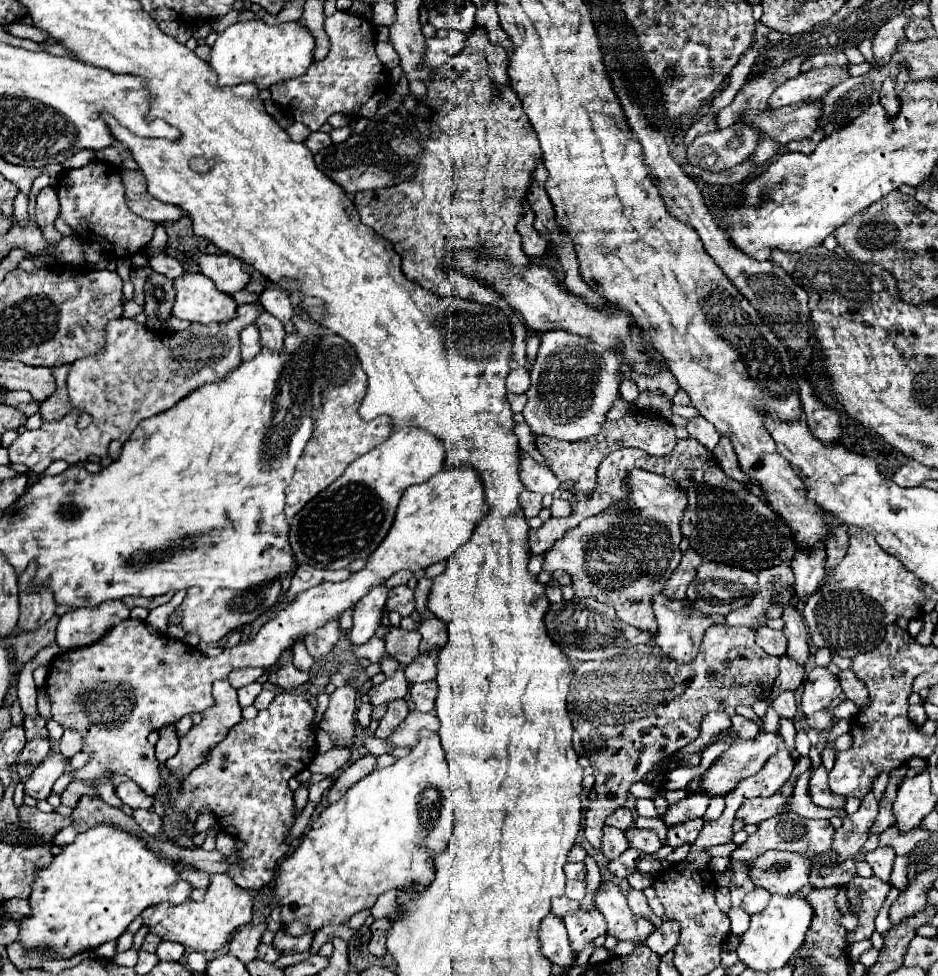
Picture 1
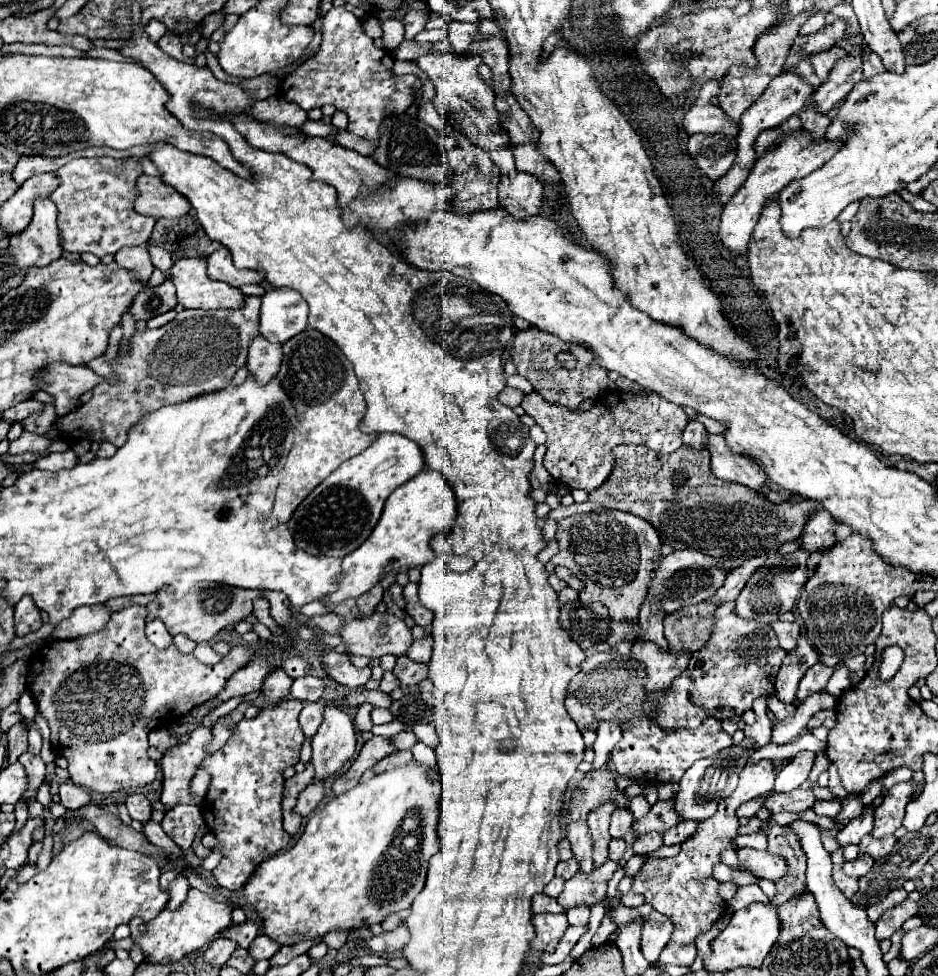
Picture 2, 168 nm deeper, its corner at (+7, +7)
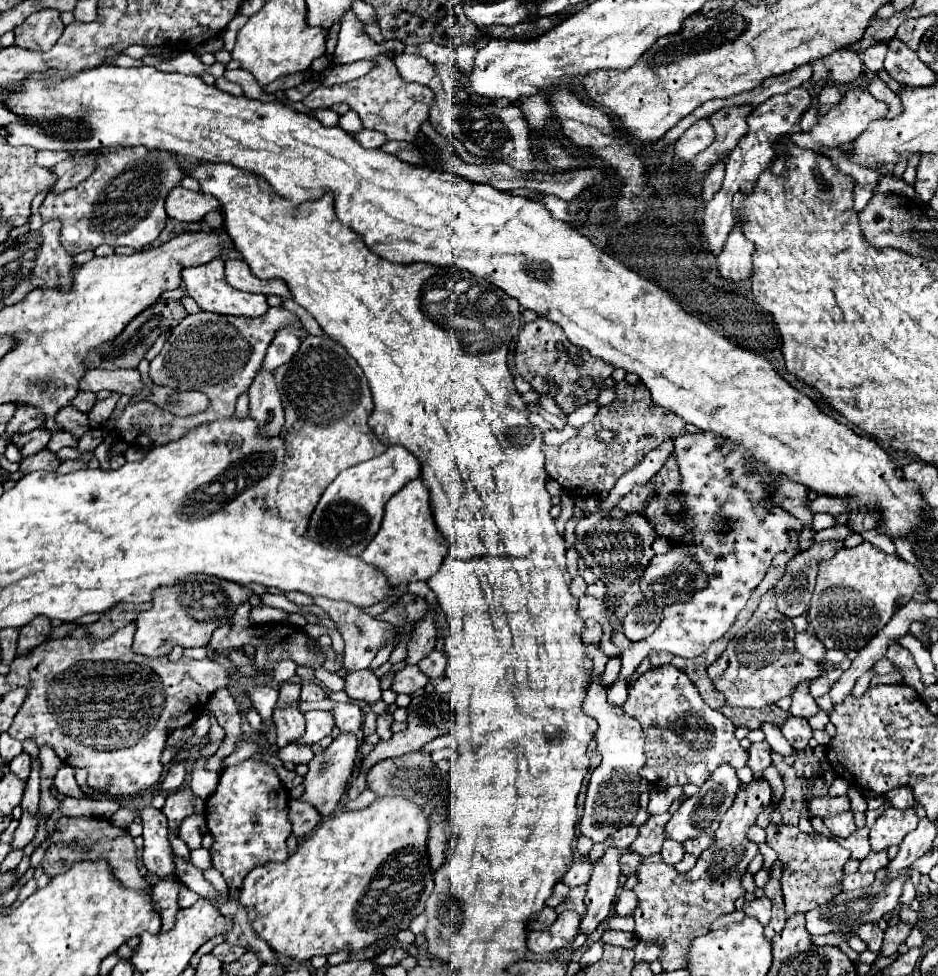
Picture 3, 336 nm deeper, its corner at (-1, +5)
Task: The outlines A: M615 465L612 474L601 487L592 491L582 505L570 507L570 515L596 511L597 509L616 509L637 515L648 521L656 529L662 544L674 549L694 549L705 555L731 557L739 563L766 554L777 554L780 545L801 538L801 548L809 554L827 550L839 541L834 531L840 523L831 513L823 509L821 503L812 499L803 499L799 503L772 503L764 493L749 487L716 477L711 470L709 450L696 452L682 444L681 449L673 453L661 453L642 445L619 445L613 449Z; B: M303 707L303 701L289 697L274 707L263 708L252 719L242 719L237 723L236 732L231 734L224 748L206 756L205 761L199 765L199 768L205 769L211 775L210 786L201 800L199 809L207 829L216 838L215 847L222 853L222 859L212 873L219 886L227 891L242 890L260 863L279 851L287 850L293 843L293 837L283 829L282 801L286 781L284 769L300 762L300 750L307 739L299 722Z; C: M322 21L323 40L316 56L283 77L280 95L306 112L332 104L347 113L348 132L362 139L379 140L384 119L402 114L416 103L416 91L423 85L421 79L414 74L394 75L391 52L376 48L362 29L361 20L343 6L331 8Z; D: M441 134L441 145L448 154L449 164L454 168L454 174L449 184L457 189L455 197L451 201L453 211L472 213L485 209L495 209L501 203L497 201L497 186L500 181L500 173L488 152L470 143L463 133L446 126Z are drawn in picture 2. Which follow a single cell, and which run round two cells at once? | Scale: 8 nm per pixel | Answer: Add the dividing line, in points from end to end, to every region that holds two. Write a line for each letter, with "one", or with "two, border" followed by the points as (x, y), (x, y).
A: two, border (822, 508), (806, 521), (800, 535), (801, 537)
B: one
C: one
D: one

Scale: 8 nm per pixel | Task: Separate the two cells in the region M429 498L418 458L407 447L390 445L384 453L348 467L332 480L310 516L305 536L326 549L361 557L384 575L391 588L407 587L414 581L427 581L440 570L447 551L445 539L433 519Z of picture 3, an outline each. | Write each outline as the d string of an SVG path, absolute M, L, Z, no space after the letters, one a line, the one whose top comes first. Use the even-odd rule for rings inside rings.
M388 446L384 453L348 467L332 480L310 516L305 536L326 549L361 555L380 529L388 500L418 477L421 477L418 458L407 447Z
M421 477L407 483L386 503L378 533L359 555L365 563L384 575L391 588L407 587L414 581L427 581L440 570L447 547L433 519L429 498L429 489Z

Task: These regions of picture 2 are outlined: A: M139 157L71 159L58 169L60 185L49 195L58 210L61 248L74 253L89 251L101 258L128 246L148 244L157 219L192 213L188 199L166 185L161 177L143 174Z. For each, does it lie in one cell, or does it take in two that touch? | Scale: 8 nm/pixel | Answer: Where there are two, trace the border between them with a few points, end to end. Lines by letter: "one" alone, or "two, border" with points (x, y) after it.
A: two, border (142, 174), (136, 179), (137, 193), (133, 208), (156, 219)

